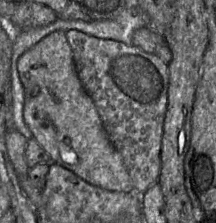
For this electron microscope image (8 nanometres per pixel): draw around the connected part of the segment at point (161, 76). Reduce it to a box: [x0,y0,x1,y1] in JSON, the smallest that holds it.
[66,30,169,202]

